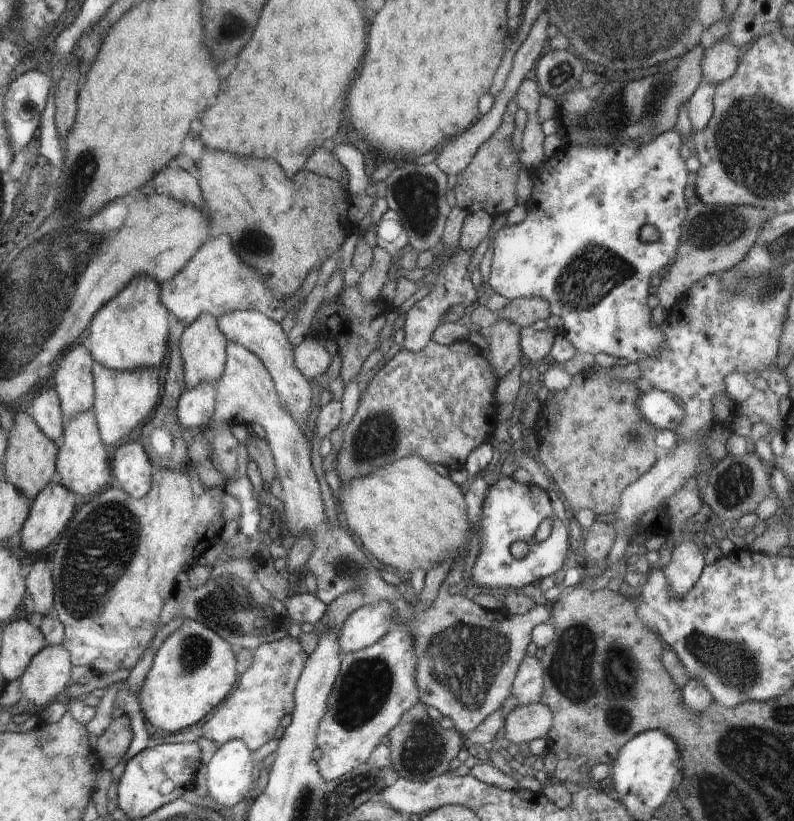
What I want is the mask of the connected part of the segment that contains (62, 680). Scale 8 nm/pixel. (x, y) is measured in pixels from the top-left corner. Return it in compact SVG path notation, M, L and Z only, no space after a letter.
M48 646L37 653L20 684L29 706L46 706L64 692L70 680L71 654L62 646Z

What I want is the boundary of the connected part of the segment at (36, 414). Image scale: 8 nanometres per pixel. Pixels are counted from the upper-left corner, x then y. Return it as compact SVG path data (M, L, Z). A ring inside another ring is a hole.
M44 390L40 394L31 395L30 398L32 398L28 407L28 412L32 414L30 418L48 439L60 440L66 423L55 390Z

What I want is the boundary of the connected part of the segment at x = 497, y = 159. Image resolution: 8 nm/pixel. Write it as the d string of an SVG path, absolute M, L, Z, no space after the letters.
M512 98L504 112L501 124L478 148L468 167L456 176L454 186L456 206L467 213L484 210L495 219L506 215L517 205L517 181L521 163L518 151L513 148L512 137L515 132L515 115L518 109L515 98Z

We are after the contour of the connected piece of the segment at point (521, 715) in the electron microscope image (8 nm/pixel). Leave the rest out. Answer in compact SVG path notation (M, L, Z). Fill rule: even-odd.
M541 703L516 706L505 718L501 733L516 744L545 739L553 724L550 708Z

